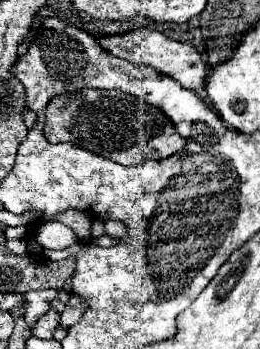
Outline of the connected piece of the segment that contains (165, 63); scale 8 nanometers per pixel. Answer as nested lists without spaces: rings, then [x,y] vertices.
[[[140,27],[136,31],[130,31],[130,33],[122,33],[122,35],[108,35],[108,37],[100,37],[98,39],[102,47],[106,47],[106,51],[110,51],[112,55],[120,57],[120,59],[126,59],[134,65],[150,65],[154,67],[158,73],[162,75],[170,75],[172,79],[176,79],[182,87],[194,91],[208,107],[212,107],[210,103],[210,97],[208,97],[208,91],[206,91],[206,77],[208,77],[208,67],[206,63],[202,61],[202,55],[186,45],[186,43],[178,43],[178,41],[172,41],[168,37],[164,37],[160,31],[156,29],[148,29],[148,27]]]

